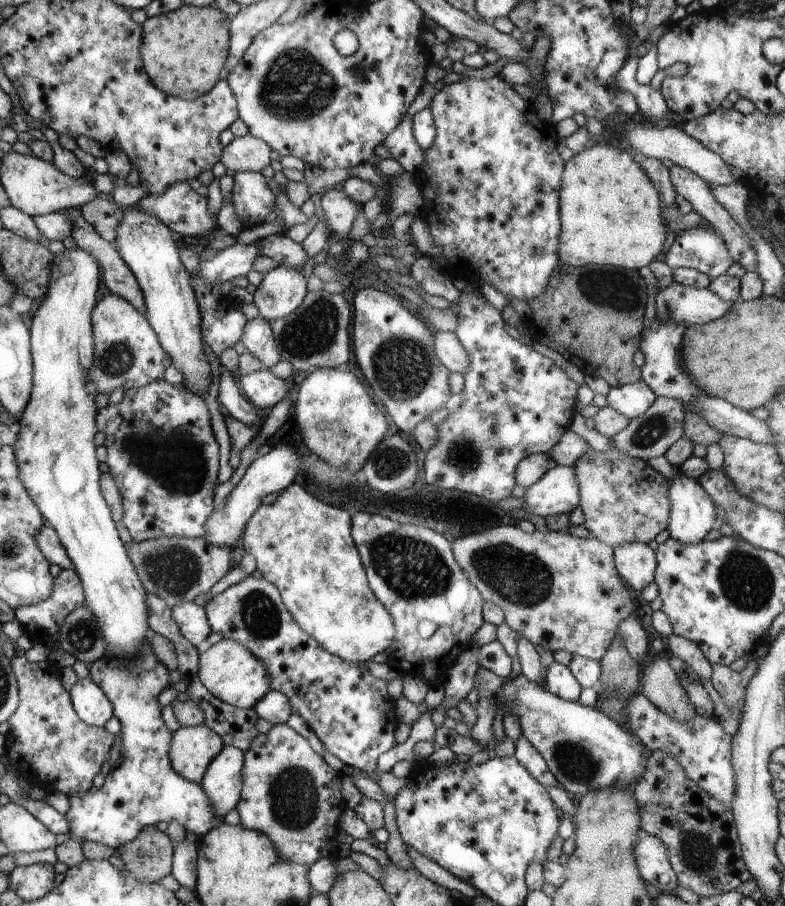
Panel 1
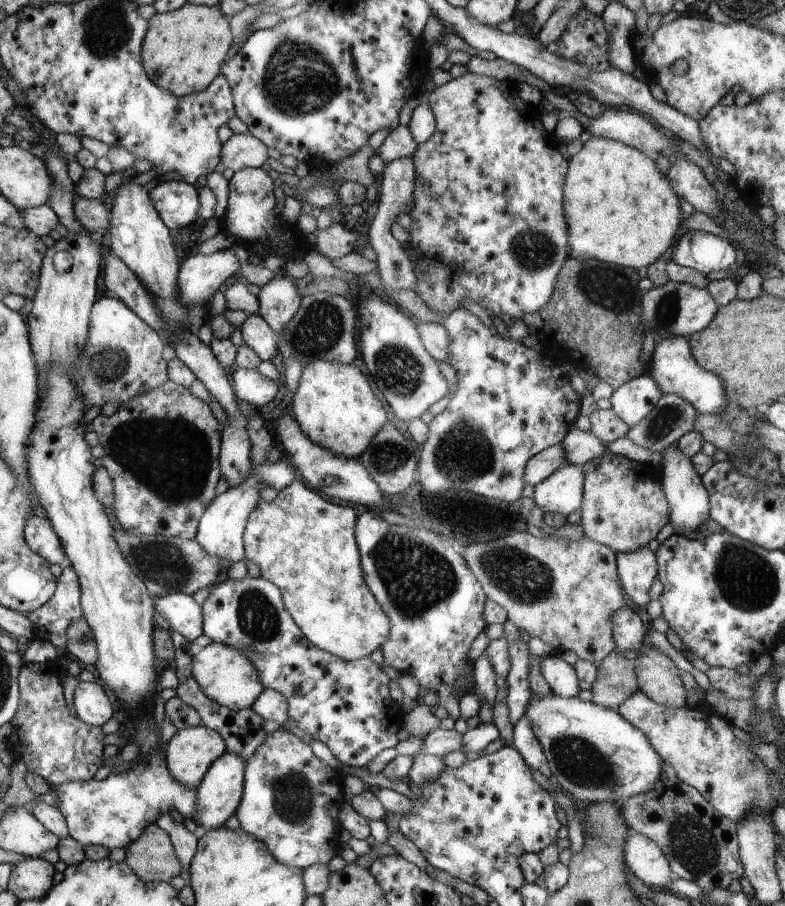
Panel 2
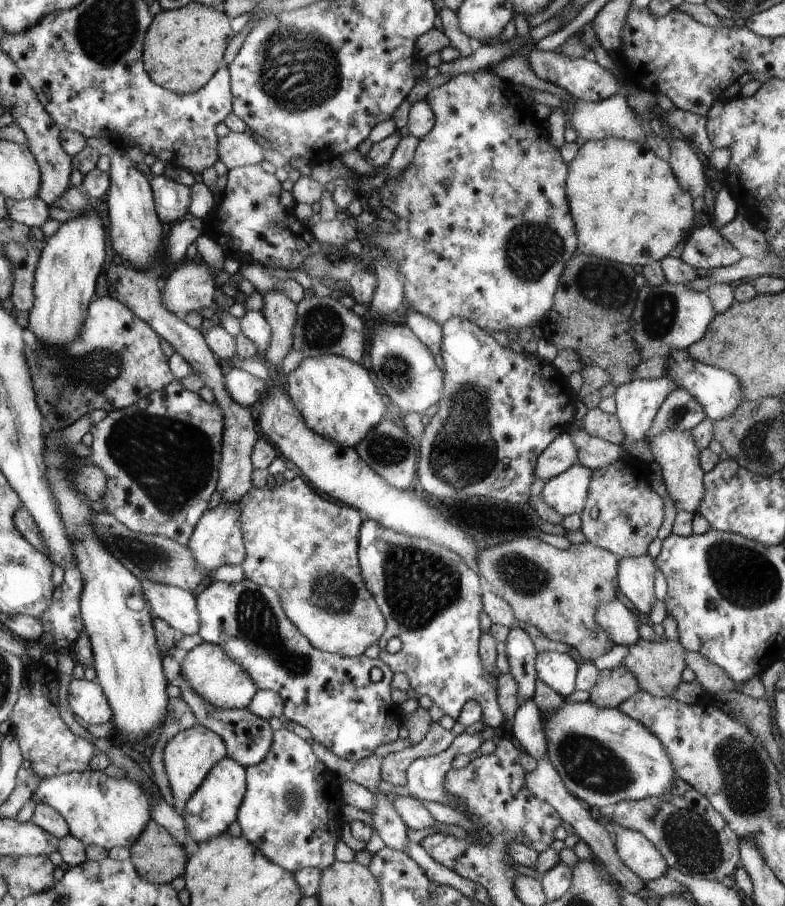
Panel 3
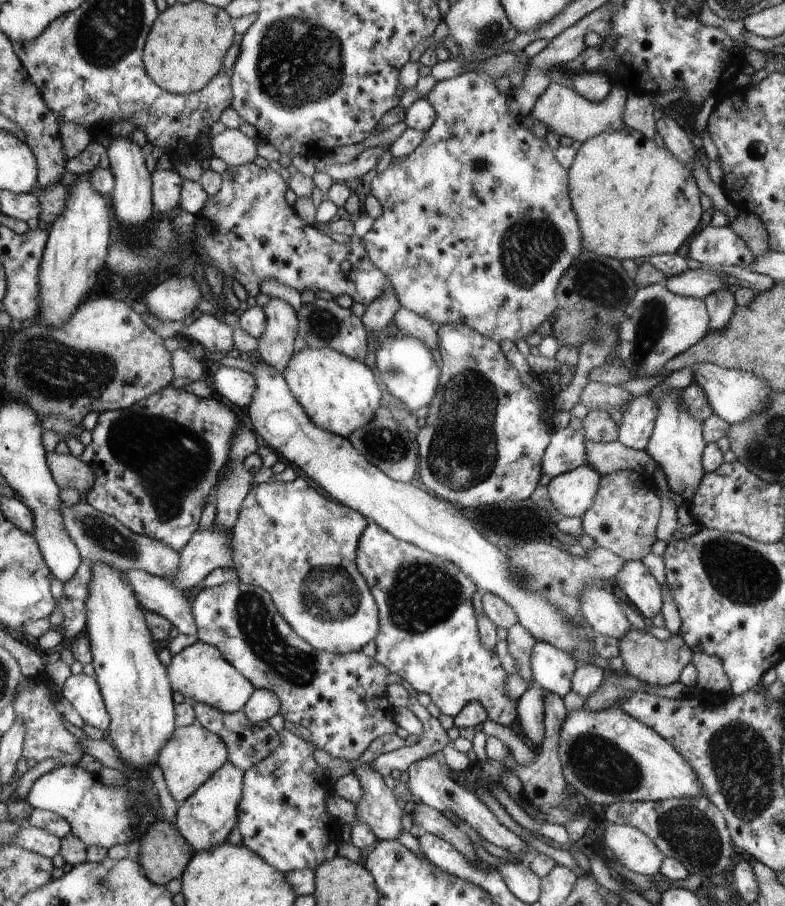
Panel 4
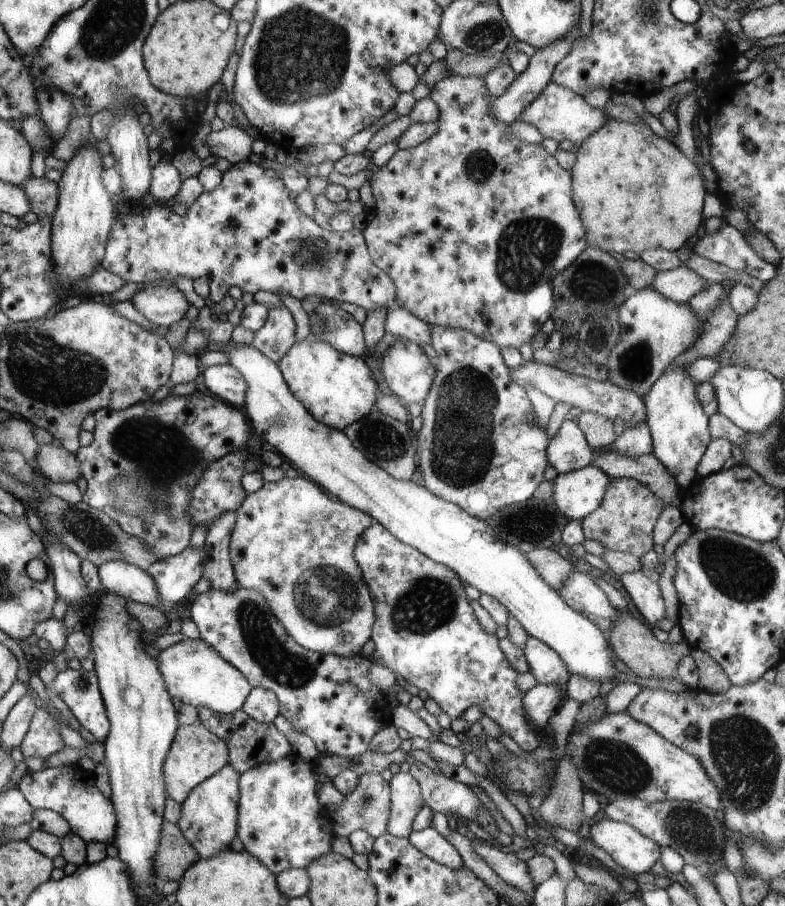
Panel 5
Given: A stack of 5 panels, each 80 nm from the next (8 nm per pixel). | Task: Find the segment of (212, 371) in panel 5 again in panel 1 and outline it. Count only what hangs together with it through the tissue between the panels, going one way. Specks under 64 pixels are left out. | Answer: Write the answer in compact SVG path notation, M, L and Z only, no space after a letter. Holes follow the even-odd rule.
M270 370L237 375L242 395L258 410L273 409L288 394L296 391L294 379L282 380Z

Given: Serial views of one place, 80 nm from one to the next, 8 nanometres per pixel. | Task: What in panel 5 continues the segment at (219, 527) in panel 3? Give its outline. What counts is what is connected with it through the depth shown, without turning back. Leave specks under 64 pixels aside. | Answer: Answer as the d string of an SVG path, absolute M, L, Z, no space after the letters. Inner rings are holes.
M189 546L184 552L156 560L144 570L158 586L164 614L183 604L195 584L202 578L204 550Z

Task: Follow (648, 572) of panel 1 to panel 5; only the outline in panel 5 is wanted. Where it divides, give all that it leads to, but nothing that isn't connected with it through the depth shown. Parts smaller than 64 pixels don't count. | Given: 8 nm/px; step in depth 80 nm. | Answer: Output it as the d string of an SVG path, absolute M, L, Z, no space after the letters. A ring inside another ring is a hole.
M645 570L623 573L618 577L624 590L632 599L640 616L656 627L658 621L666 618L666 604L662 598L662 587L656 582L654 575L649 575Z

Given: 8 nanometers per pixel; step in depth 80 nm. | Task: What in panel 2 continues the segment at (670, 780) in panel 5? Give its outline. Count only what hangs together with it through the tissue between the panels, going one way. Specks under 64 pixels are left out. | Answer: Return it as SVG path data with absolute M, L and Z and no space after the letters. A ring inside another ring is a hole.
M532 695L530 702L528 702L528 706L526 706L525 714L526 718L530 720L530 726L532 726L532 730L534 730L534 736L538 738L540 746L544 748L544 755L546 756L552 778L556 778L556 782L560 784L562 791L570 794L574 800L586 801L589 802L588 804L596 804L596 802L624 802L628 800L628 798L632 798L632 796L642 794L642 792L650 792L650 790L654 790L654 788L660 784L658 780L662 780L662 768L664 768L664 766L662 766L661 754L650 744L650 738L646 736L644 732L640 732L638 728L634 728L634 726L630 724L621 713L618 713L616 709L608 709L592 702L583 702L578 697L567 698L554 695L540 698L540 696Z

